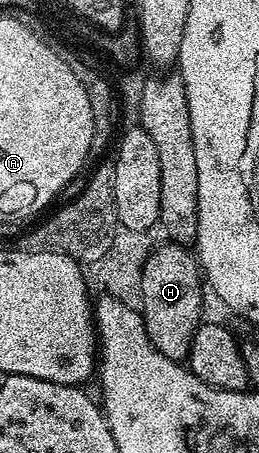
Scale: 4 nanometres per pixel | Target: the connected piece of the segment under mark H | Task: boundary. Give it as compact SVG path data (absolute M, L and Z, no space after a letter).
M156 244L144 265L140 285L141 312L153 347L161 351L161 355L183 363L190 358L191 344L201 324L199 316L203 313L205 281L196 254L188 246L166 244Z

